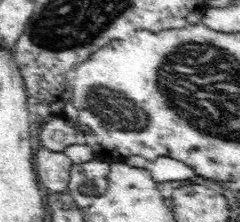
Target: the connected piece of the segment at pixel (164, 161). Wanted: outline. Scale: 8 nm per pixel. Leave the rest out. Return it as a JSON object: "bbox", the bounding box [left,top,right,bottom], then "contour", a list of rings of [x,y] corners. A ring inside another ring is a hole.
{"bbox":[124,155,197,182],"contour":[[[130,155],[125,157],[124,161],[130,166],[149,170],[155,182],[192,180],[194,176],[197,176],[192,167],[186,166],[184,162],[178,162],[178,160],[168,156],[160,155],[154,160],[148,160],[141,156]]]}

